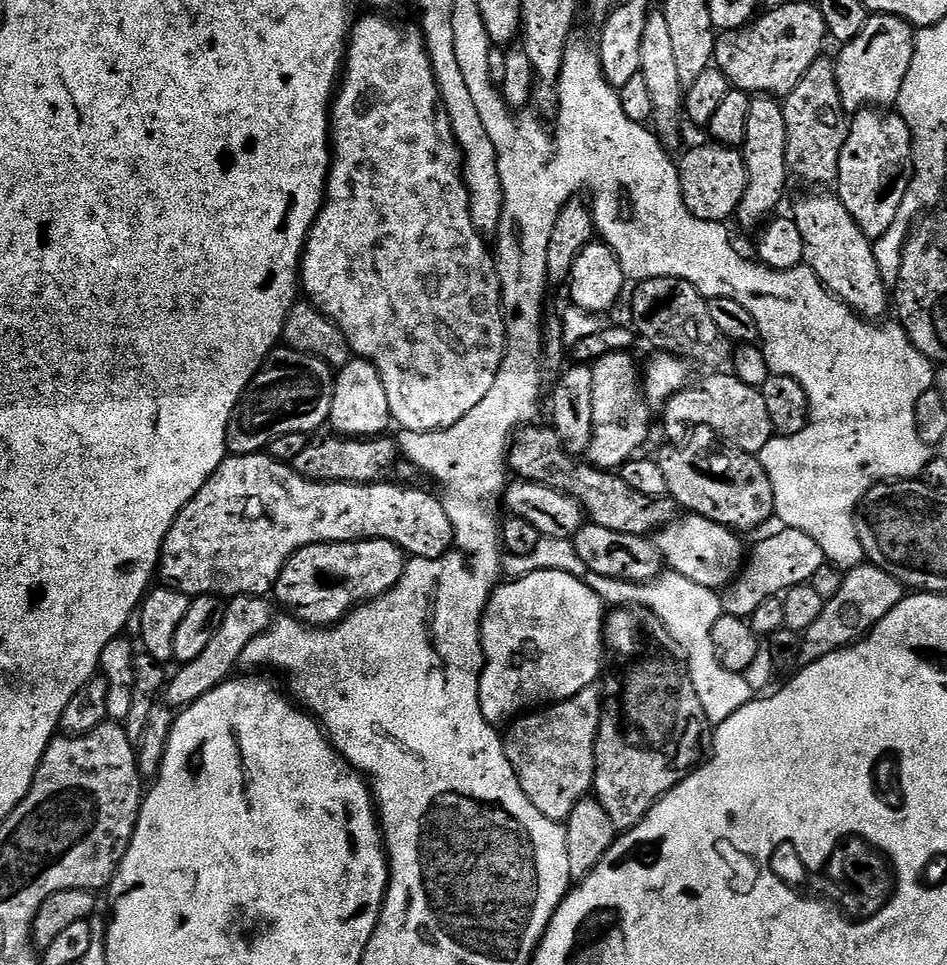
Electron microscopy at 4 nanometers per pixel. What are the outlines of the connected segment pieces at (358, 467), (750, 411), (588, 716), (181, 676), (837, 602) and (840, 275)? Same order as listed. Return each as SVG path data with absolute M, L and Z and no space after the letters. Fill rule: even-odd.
M328 434L325 440L313 439L292 460L291 466L302 478L313 480L316 484L379 484L387 481L395 473L396 465L401 463L400 446L387 435L375 438L349 438Z
M724 374L705 375L708 377L697 388L689 386L671 396L662 409L664 428L672 436L678 435L684 424L709 428L724 439L725 445L734 447L739 452L758 454L774 435L766 398L762 398L759 388L748 386L735 375L720 375Z
M594 683L574 694L574 698L529 711L507 725L508 733L505 731L502 736L506 758L510 758L510 766L514 766L526 798L530 798L546 818L567 821L574 806L593 791L596 783L596 739L603 713L604 690L599 683Z
M234 596L227 601L222 626L218 626L218 634L210 638L206 650L202 650L198 658L188 664L180 664L176 677L167 681L166 700L173 709L187 708L198 698L202 698L202 694L214 690L235 673L232 671L238 668L238 661L246 646L250 646L250 642L254 642L254 638L258 638L258 634L265 632L274 622L271 603L273 604L271 599L263 596Z
M859 564L857 568L847 569L843 578L838 594L825 600L818 622L814 622L814 626L810 626L807 632L803 633L800 645L801 665L818 662L818 658L826 658L826 654L834 654L838 650L849 648L858 640L863 640L906 595L906 589L900 580L878 564Z
M831 194L831 196L804 196L796 204L796 213L794 213L794 219L798 226L798 230L802 234L802 242L804 243L804 260L806 261L807 267L814 270L814 274L819 278L822 283L827 286L829 292L832 295L837 296L843 304L847 304L852 311L859 314L859 316L864 317L866 320L873 322L879 321L881 318L879 316L884 316L887 312L890 312L890 288L889 285L885 284L884 279L880 276L880 267L878 262L874 258L874 250L872 249L873 241L868 238L868 236L859 228L854 217L851 216L849 210L846 210L846 206L840 201L840 197L836 194Z

